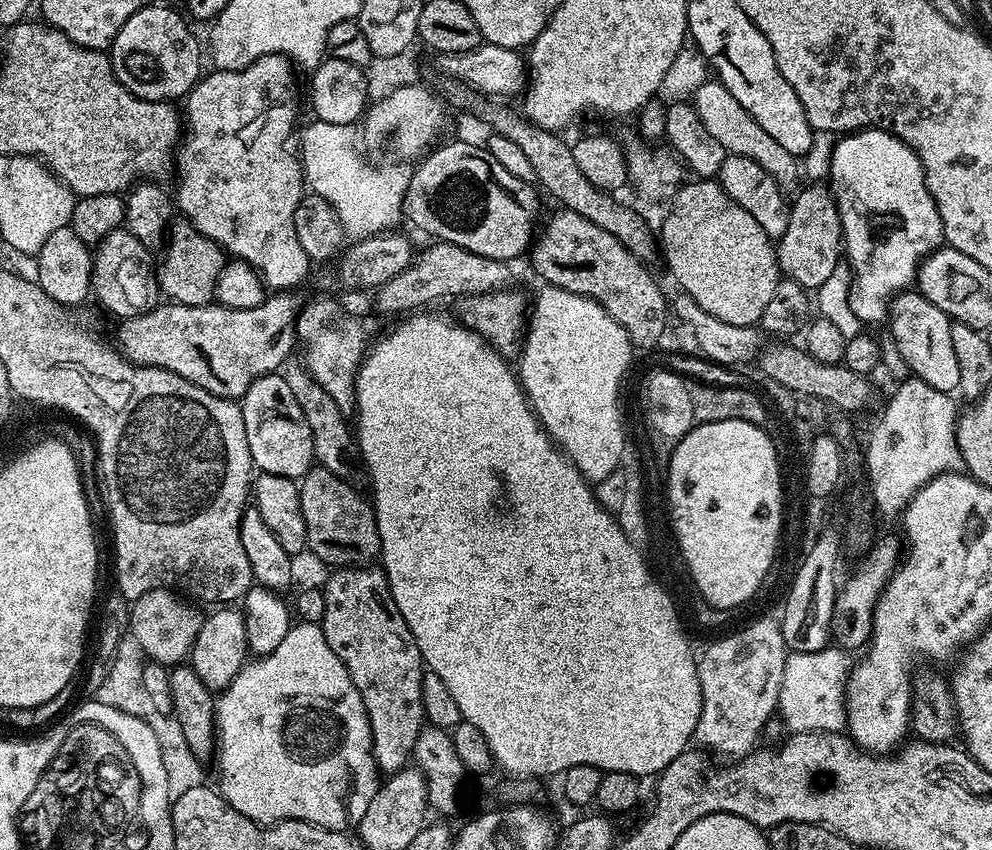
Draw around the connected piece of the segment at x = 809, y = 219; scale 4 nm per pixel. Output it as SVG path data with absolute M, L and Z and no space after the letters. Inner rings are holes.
M812 182L791 201L786 222L786 234L778 237L776 260L785 277L798 282L806 290L816 290L829 277L842 258L842 222L836 199L823 183Z

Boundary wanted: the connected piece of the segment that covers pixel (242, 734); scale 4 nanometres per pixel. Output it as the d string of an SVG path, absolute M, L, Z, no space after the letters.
M293 623L286 638L282 638L282 643L274 646L270 654L249 659L245 663L239 674L229 682L228 687L215 697L215 731L218 733L218 756L220 752L218 791L231 808L238 810L238 814L250 818L255 824L267 826L280 824L283 820L305 820L335 832L342 832L351 829L351 824L352 827L359 825L362 814L366 814L374 794L380 789L382 783L378 775L376 759L372 756L372 731L366 714L366 706L354 682L350 682L350 674L346 666L342 666L338 654L330 650L330 642L326 642L326 634L320 624Z

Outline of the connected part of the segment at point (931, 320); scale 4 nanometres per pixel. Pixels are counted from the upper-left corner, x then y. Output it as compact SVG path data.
M905 290L892 299L891 324L896 352L912 371L909 373L915 379L926 382L926 386L934 386L934 390L955 393L958 389L958 362L954 359L954 345L950 339L953 321L948 319L947 314L938 310L938 306L934 306L934 302L927 300L919 290Z

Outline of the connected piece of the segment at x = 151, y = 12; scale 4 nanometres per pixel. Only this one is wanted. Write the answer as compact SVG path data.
M139 8L112 41L110 59L114 74L138 98L176 102L187 97L196 85L196 67L200 64L196 51L200 44L188 29L189 21L181 16L172 8Z

